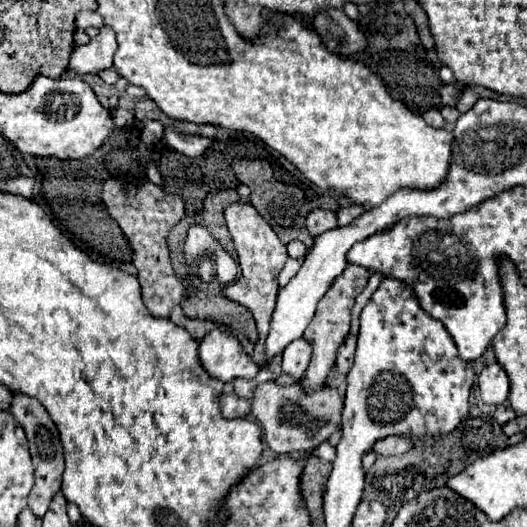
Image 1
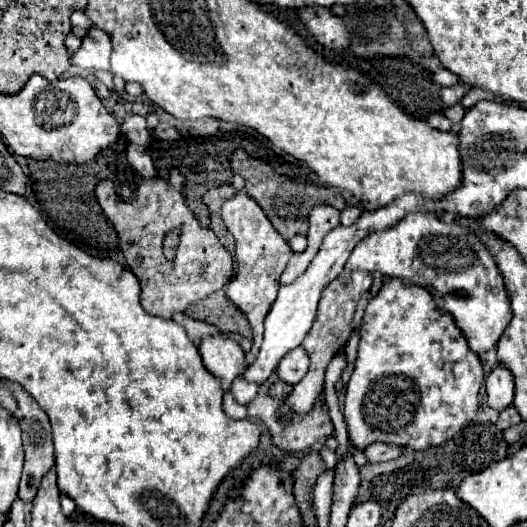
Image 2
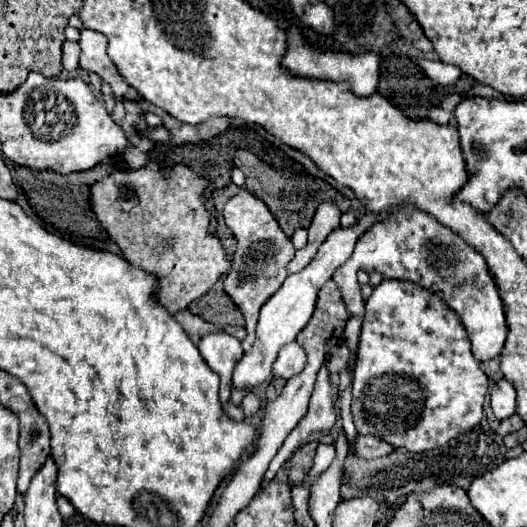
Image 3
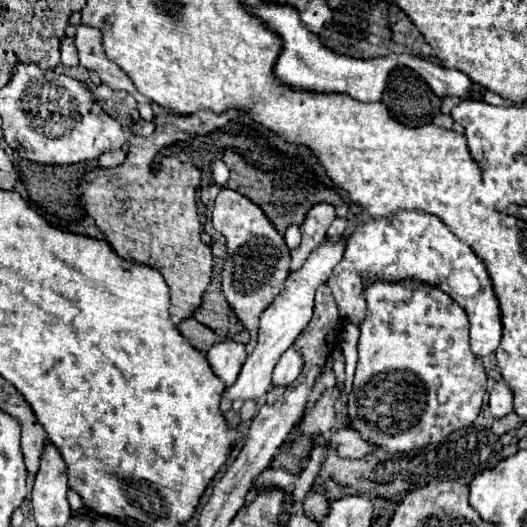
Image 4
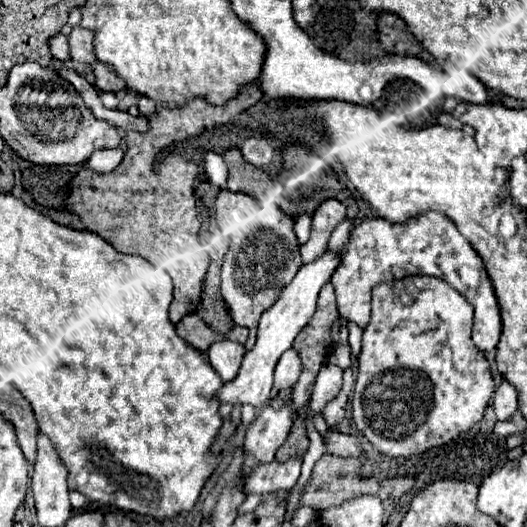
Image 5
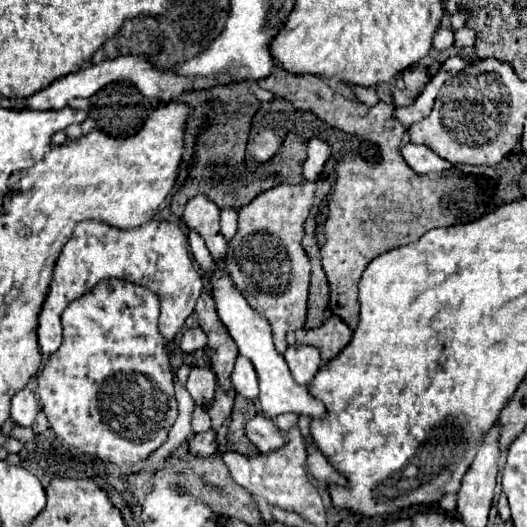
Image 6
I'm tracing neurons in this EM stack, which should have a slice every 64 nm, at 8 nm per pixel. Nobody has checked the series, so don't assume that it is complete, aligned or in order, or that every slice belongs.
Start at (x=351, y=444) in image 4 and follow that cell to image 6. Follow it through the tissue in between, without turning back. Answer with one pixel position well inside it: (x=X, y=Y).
(x=206, y=445)

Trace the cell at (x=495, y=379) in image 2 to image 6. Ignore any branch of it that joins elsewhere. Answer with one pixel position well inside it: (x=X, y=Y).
(x=23, y=407)

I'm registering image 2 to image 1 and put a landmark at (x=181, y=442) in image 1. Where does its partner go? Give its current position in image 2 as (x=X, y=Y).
(x=186, y=438)

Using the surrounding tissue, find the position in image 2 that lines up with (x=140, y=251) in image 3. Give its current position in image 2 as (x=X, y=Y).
(x=138, y=251)

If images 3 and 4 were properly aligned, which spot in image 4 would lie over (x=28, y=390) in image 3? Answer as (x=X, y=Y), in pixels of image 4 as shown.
(x=25, y=392)

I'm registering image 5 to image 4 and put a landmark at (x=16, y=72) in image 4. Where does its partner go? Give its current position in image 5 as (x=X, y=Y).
(x=15, y=74)

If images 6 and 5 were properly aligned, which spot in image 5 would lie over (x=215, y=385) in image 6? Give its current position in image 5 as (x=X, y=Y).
(x=315, y=381)

